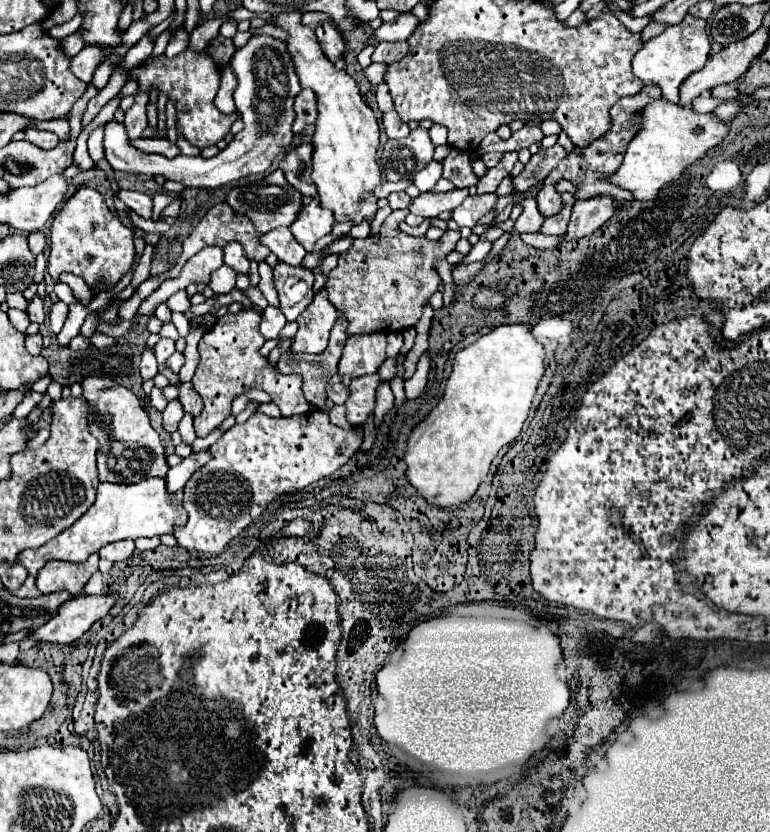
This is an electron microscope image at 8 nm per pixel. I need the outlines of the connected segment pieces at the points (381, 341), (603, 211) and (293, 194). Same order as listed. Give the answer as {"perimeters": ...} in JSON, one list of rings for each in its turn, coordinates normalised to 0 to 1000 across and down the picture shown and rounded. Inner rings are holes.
{"perimeters":[[[[474,400],[474,403],[453,403],[443,434],[440,451],[445,463],[453,463],[456,456],[487,448],[500,431],[500,400]]],[[[773,234],[770,239],[748,239],[734,290],[768,282],[799,256],[799,251],[801,244],[791,234]]],[[[360,203],[357,208],[352,208],[347,215],[342,215],[334,225],[331,222],[310,222],[303,225],[295,232],[292,244],[297,244],[297,249],[303,249],[303,254],[308,254],[310,258],[318,258],[326,263],[326,268],[334,273],[336,280],[368,273],[368,270],[378,270],[381,263],[386,261],[388,251],[391,251],[391,232],[383,230],[373,215],[368,213],[368,206]]]]}

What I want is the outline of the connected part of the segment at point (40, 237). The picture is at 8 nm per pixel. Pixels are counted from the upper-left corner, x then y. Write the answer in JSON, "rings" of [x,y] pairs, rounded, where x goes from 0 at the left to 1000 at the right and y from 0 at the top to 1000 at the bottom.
{"rings":[[[40,280],[40,282],[35,285],[35,292],[38,292],[38,299],[40,299],[45,306],[51,306],[51,304],[56,304],[56,299],[58,299],[58,294],[61,294],[61,287],[58,287],[56,280]]]}

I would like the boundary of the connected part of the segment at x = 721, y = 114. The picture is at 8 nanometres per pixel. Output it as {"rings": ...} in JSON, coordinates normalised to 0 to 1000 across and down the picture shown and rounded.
{"rings":[[[947,121],[947,124],[936,124],[936,126],[926,133],[926,138],[934,141],[936,145],[944,145],[944,143],[952,143],[952,141],[957,138],[957,133],[960,133],[960,124],[957,124],[957,121]]]}

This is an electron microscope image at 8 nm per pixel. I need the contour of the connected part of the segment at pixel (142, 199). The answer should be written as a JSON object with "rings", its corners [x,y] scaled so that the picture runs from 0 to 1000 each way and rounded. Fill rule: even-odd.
{"rings":[[[155,227],[155,230],[152,230],[152,237],[155,237],[165,249],[170,249],[178,258],[183,258],[186,263],[194,263],[194,261],[196,261],[196,249],[199,249],[199,244],[196,244],[196,237],[194,237],[194,234],[178,232],[178,230],[160,230],[160,227]]]}

